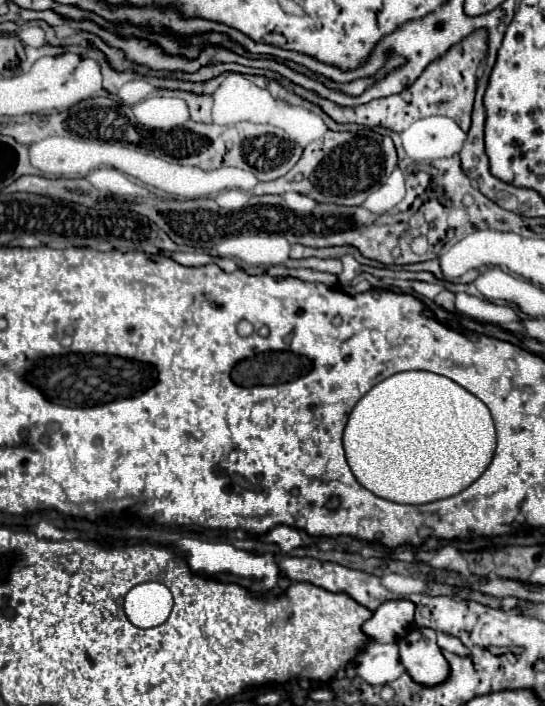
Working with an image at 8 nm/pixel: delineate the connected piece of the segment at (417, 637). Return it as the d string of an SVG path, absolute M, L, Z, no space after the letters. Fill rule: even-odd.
M415 626L399 640L401 664L413 682L421 686L437 686L449 678L449 662L437 646L437 632Z

